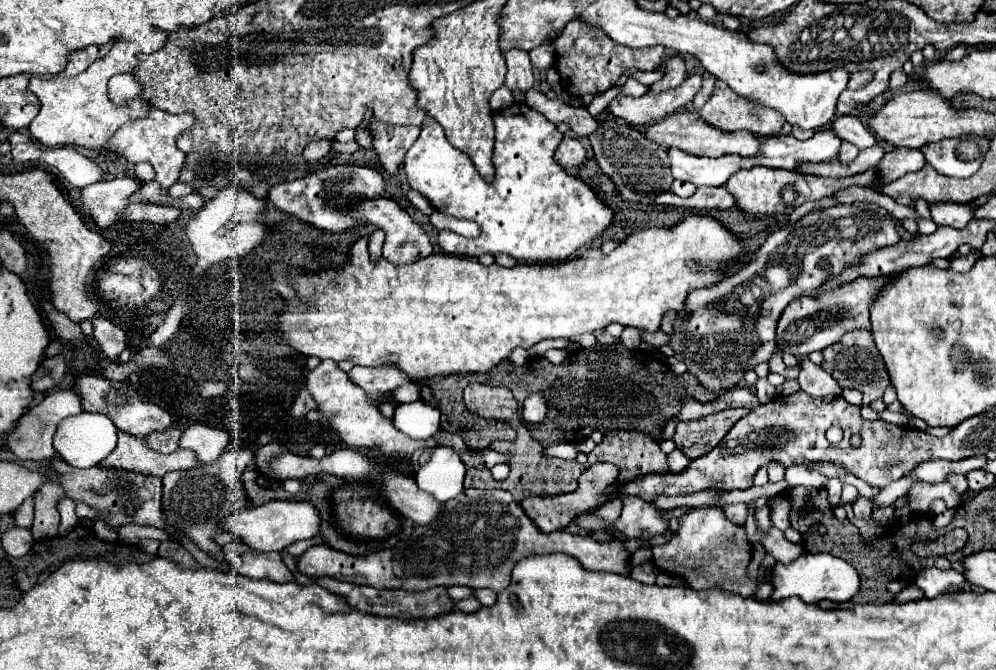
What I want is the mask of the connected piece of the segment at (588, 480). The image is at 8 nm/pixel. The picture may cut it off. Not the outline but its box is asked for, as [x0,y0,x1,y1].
[520,462,618,532]

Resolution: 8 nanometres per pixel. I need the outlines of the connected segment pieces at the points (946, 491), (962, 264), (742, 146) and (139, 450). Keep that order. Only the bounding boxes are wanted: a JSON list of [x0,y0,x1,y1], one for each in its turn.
[[908,480,962,514],[950,254,976,274],[646,110,760,158],[102,432,200,478]]

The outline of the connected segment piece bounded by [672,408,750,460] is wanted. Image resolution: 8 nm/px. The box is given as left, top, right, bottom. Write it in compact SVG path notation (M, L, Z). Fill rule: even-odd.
M746 408L722 410L718 414L710 414L700 420L680 422L672 440L676 442L678 448L682 448L682 452L686 456L690 456L694 460L698 456L708 454L730 432L730 428L736 424L736 420L740 420L748 412L750 410L746 410Z

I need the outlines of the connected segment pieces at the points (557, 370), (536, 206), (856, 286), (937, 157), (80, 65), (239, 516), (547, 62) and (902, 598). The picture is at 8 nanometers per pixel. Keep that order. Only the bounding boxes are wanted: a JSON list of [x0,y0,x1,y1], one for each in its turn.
[[480,344,710,448],[404,102,614,264],[776,274,896,358],[920,140,980,178],[62,42,110,76],[222,500,320,552],[530,36,557,72],[896,581,924,602]]

